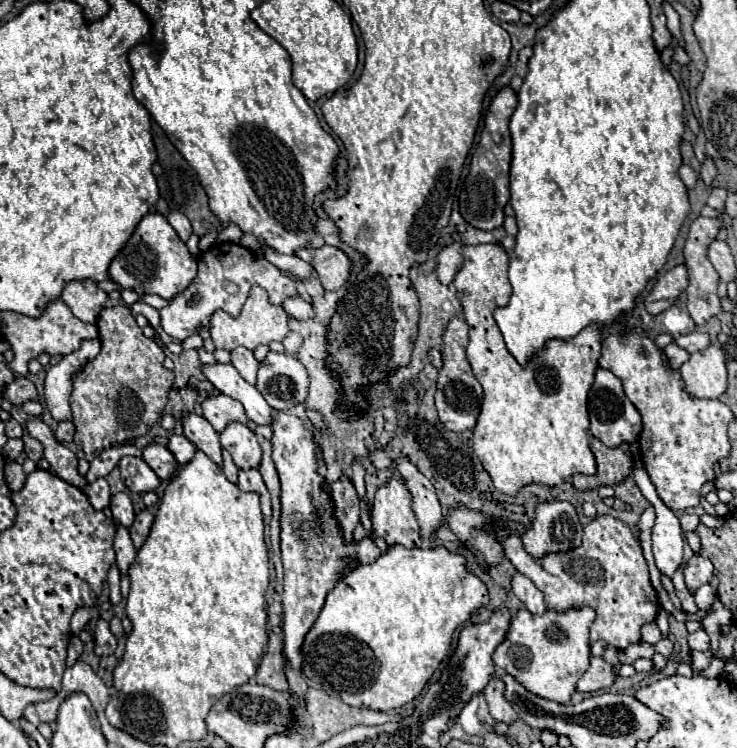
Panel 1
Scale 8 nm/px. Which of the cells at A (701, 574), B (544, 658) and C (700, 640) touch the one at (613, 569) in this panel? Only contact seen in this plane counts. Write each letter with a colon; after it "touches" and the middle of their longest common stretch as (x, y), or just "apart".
A: apart
B: touches (579, 607)
C: apart

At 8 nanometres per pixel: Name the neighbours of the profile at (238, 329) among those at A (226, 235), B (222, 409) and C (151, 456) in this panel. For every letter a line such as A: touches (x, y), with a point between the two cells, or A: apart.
A: apart
B: apart
C: apart

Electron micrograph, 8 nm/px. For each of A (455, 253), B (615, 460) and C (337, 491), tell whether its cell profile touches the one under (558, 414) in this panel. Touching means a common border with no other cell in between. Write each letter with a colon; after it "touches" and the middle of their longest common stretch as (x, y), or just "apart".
A: touches (460, 267)
B: touches (594, 460)
C: apart

